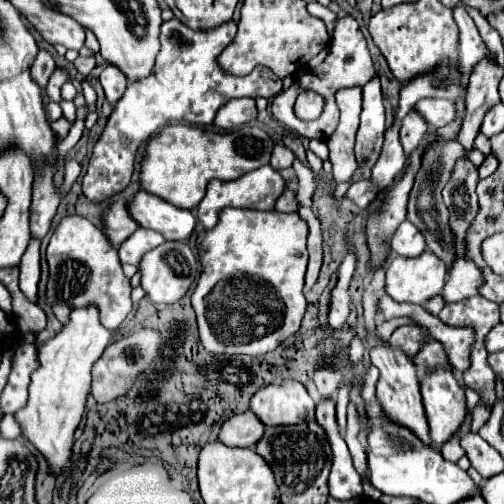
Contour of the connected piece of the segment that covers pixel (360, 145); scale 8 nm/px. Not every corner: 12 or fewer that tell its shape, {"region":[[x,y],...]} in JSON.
{"region":[[379,76],[363,86],[361,126],[355,142],[359,166],[381,154],[385,108]]}

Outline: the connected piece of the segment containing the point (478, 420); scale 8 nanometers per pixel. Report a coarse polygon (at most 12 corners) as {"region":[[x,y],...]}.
{"region":[[481,406],[473,412],[471,432],[479,432],[479,426],[489,418],[489,408]]}

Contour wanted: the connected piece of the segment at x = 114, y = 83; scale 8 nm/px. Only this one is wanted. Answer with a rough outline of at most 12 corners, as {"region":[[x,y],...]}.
{"region":[[111,66],[101,72],[107,102],[119,102],[127,90],[127,78]]}

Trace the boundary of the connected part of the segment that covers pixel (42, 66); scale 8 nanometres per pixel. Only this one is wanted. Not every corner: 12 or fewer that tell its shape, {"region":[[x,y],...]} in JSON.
{"region":[[40,49],[30,68],[33,80],[45,88],[56,64],[51,54]]}

